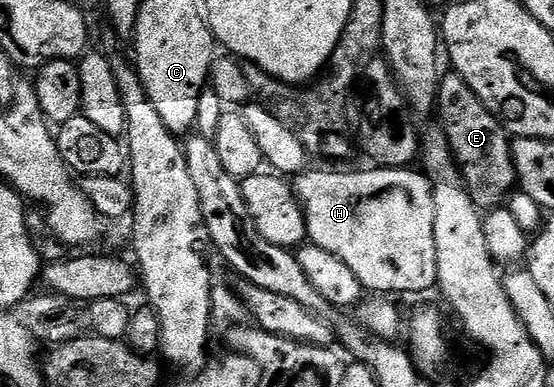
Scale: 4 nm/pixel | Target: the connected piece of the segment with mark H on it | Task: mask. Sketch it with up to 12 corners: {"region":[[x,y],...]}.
{"region":[[423,171],[295,177],[307,239],[372,294],[437,287]]}

